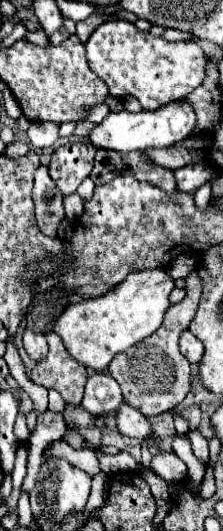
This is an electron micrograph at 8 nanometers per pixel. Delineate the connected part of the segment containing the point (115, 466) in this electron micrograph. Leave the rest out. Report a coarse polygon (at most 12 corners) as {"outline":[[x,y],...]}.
{"outline":[[98,451],[102,471],[126,473],[142,467],[128,451],[104,455]]}

